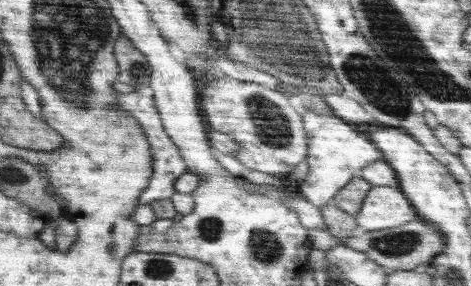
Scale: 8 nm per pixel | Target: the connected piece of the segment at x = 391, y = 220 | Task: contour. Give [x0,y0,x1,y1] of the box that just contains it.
[355,186,418,232]

